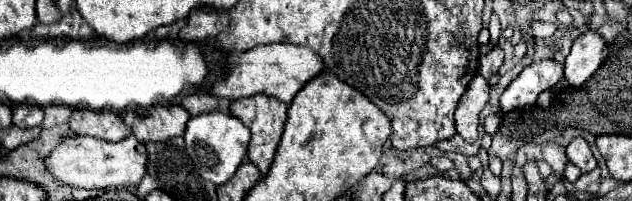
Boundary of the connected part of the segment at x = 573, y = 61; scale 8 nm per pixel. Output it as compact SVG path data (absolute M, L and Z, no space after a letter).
M585 31L573 41L571 53L565 59L565 79L569 85L583 85L607 57L607 43L597 31Z

